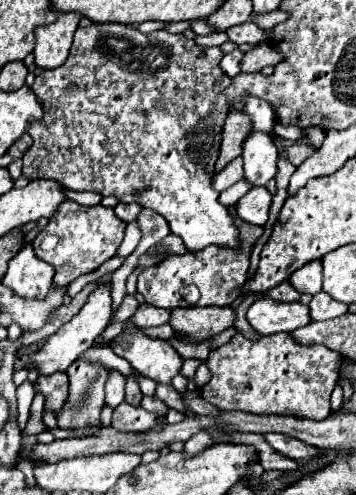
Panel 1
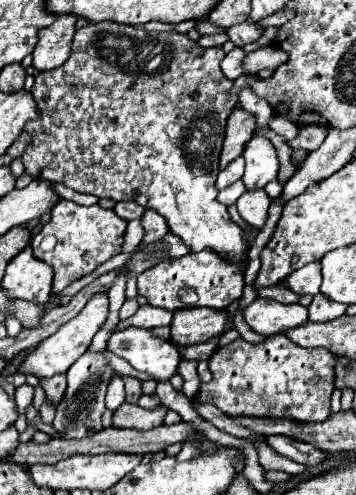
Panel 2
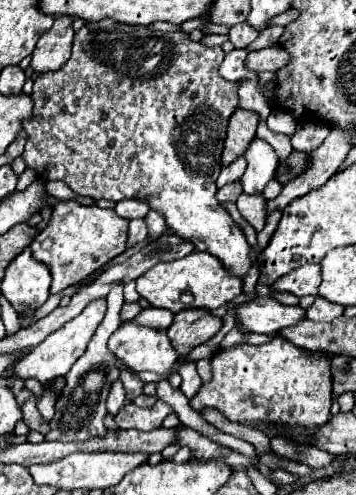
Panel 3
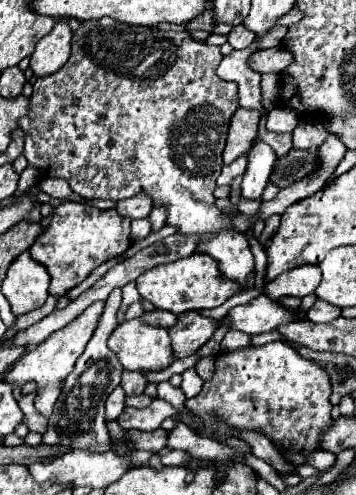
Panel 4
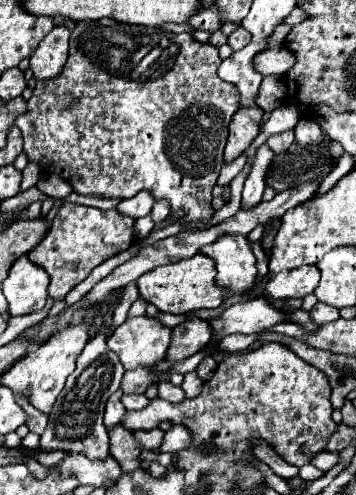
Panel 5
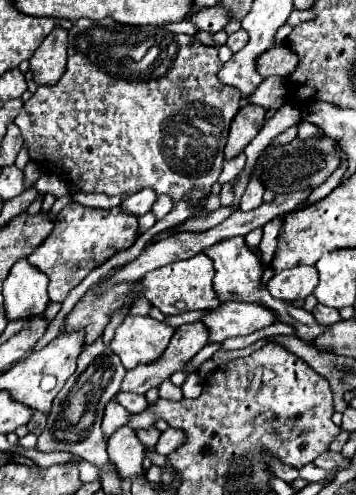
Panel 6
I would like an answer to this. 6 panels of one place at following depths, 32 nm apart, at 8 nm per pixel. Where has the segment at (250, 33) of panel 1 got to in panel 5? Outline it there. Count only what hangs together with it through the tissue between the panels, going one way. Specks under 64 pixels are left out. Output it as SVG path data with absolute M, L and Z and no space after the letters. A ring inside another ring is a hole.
M238 26L238 28L228 36L228 44L232 46L232 50L242 50L244 46L250 44L250 40L252 40L250 32L248 32L246 28L242 28L242 26Z

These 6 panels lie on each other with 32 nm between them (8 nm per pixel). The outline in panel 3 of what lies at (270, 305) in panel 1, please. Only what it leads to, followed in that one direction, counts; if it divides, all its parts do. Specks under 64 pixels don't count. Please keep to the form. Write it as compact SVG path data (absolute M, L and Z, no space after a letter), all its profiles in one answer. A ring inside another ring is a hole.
M256 296L252 302L236 308L238 320L256 334L276 334L280 328L294 326L306 318L306 310L300 306L284 306L274 298Z

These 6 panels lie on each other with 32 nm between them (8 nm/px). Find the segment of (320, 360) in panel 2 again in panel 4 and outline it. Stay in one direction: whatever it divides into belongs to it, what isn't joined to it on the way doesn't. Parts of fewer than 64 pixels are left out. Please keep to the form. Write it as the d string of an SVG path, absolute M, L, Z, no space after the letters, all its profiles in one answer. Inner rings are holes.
M274 340L264 346L220 352L214 362L212 380L204 382L202 392L186 400L186 406L216 436L228 434L224 426L260 430L272 442L290 448L290 456L286 456L288 462L302 464L304 450L316 450L320 434L332 424L330 392L332 384L324 366L302 358L292 344ZM214 414L222 424L212 420Z

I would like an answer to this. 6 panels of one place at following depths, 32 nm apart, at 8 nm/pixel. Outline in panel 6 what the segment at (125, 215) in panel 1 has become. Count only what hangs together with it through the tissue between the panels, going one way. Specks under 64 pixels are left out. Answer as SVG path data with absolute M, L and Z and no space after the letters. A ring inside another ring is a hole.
M144 188L144 190L128 196L128 198L120 204L120 210L138 218L138 216L144 216L144 214L150 212L154 200L156 200L156 194L154 194L150 188Z

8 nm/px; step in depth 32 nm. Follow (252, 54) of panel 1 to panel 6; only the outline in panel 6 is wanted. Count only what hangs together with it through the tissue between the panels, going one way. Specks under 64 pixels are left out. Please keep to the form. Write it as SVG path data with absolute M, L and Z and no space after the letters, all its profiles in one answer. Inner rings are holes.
M274 46L272 50L264 52L256 60L256 70L266 78L266 76L288 76L292 68L298 64L296 54L290 52L288 46Z

